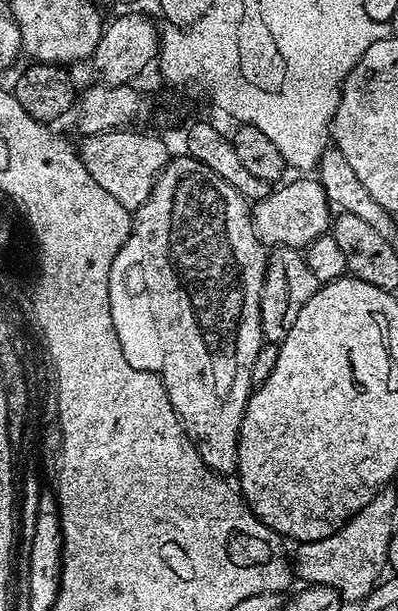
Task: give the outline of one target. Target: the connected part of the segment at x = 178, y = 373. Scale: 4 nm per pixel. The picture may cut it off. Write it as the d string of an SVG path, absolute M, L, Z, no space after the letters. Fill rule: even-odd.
M187 154L173 155L161 170L145 204L134 212L132 233L118 250L114 258L114 266L110 266L110 314L114 322L114 330L118 334L118 342L122 346L122 354L126 354L126 362L130 362L134 370L152 372L155 376L159 376L177 416L180 417L180 424L184 427L189 440L196 445L202 462L206 462L206 466L212 471L221 474L232 474L236 471L238 458L236 443L240 437L240 427L248 405L248 397L254 391L252 382L254 358L258 358L258 350L264 340L264 331L260 325L260 299L267 269L268 252L252 225L249 201L244 199L241 192L234 190L230 182L214 174L210 166L202 166L202 162L198 162L193 156Z

